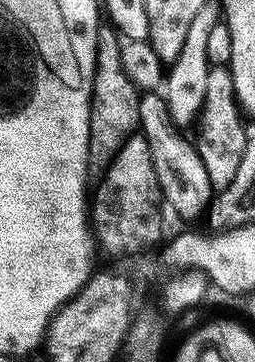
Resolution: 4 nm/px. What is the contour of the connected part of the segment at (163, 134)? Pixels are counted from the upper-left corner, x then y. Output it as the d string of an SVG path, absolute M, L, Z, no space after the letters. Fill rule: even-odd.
M146 92L138 99L138 125L142 137L148 140L152 160L158 177L158 187L167 207L170 206L182 218L200 219L207 213L207 207L216 192L208 180L204 160L200 160L198 147L181 138L179 129L169 115L165 97L158 92Z

